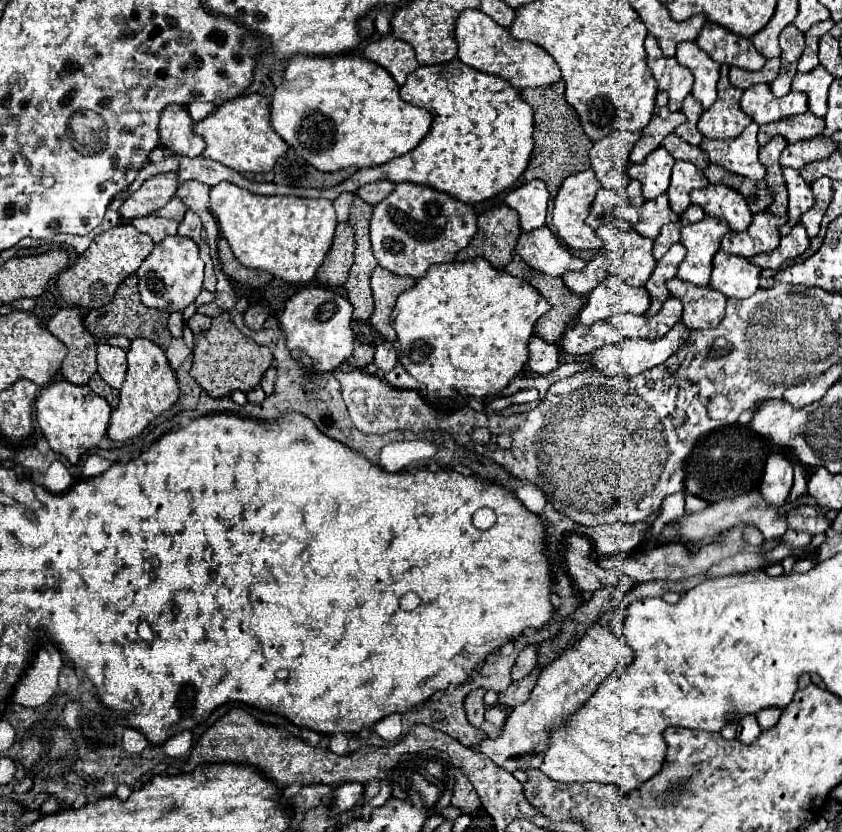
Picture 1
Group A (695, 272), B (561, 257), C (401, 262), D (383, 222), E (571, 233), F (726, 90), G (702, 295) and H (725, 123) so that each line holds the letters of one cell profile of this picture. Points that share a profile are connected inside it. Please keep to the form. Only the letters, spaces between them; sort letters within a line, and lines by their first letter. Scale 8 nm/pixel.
A
B
C D
E
F H
G

